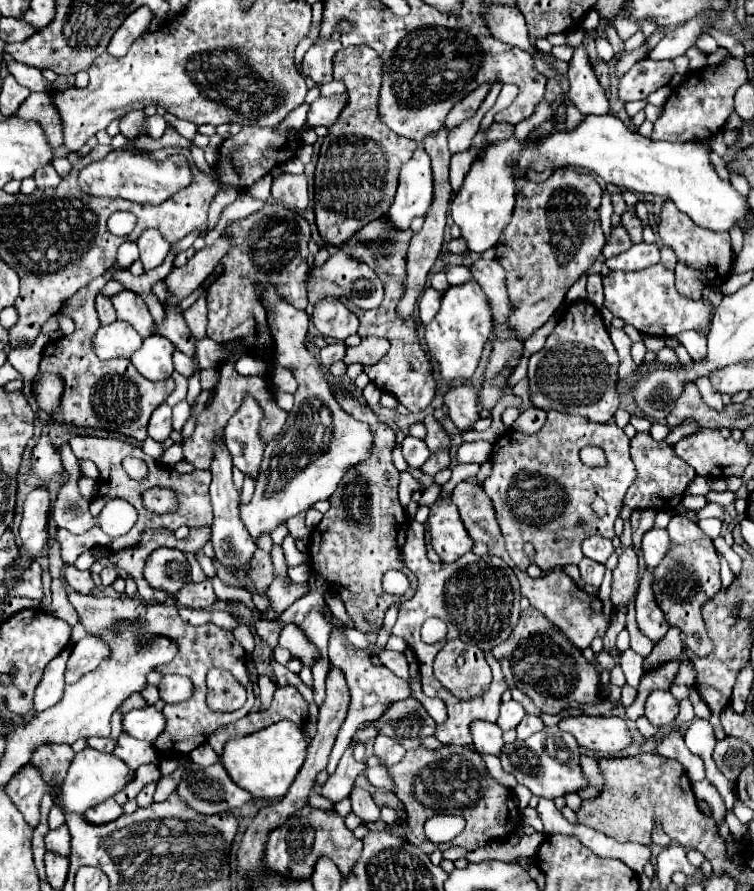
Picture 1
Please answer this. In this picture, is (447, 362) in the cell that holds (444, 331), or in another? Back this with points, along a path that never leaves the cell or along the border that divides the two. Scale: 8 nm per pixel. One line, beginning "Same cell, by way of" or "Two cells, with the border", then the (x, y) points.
Same cell, by way of (450, 347)

